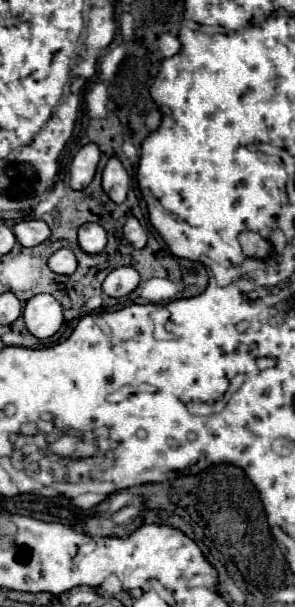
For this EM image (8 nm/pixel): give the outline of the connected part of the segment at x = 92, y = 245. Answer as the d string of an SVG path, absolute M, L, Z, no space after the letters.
M85 223L81 225L79 229L79 247L85 251L85 253L101 253L107 245L107 233L101 225L97 223Z

